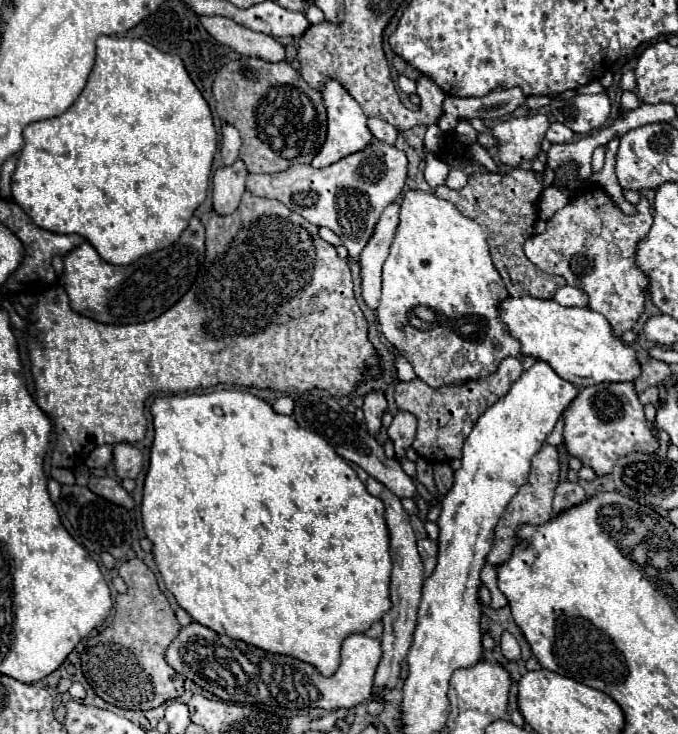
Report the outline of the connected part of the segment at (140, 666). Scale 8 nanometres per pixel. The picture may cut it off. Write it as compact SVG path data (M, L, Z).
M129 559L119 565L119 575L127 583L127 593L117 595L115 599L115 617L107 625L107 629L99 635L93 635L85 643L85 651L81 653L81 665L83 673L87 675L93 689L103 697L107 703L123 707L123 709L155 709L163 705L169 699L177 699L183 695L183 675L177 673L167 661L165 651L173 643L173 639L179 633L179 623L175 619L175 613L165 597L163 591L159 591L155 573L141 561L141 559Z

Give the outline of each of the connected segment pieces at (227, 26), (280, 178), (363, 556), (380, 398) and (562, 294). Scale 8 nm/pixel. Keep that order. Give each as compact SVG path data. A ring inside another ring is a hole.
M201 17L201 25L223 45L229 45L241 55L257 57L269 63L285 61L285 45L277 39L251 31L227 17Z
M373 141L367 149L353 153L325 169L313 169L311 165L293 165L287 171L281 173L263 173L263 175L249 175L247 177L247 191L257 195L257 197L267 197L267 199L277 199L281 203L285 203L291 211L299 213L301 217L305 217L309 223L317 225L317 227L329 227L347 247L349 251L349 261L359 261L359 255L363 251L363 247L367 245L367 241L371 239L377 219L381 215L381 211L391 205L407 179L407 157L403 151L399 151L397 147L389 147L387 143L381 141Z
M221 389L205 395L157 397L151 407L151 413L155 425L155 439L151 447L149 473L145 477L145 487L143 487L141 515L143 515L145 533L155 545L153 547L155 563L163 575L167 589L175 595L177 603L193 617L193 621L213 629L215 633L245 641L263 651L301 659L317 667L321 675L331 677L339 667L339 651L345 637L353 633L365 633L375 621L381 621L381 617L391 609L389 531L385 525L383 517L385 509L381 499L367 493L365 485L351 469L351 465L345 459L341 459L333 451L333 447L325 443L325 439L321 439L313 431L299 427L291 417L277 415L269 403L251 393Z
M373 391L365 397L363 403L363 411L365 411L365 423L367 423L367 431L369 435L377 435L381 429L381 417L387 411L387 401L385 395L381 391Z
M569 285L561 287L561 289L555 293L553 299L555 299L559 305L565 305L565 307L587 307L587 301L589 301L589 297L587 297L587 293L585 293L583 289L569 287Z

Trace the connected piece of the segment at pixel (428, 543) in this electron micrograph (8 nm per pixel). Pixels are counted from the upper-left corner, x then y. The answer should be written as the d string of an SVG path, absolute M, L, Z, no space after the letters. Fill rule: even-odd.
M421 539L417 541L417 547L425 565L425 577L429 577L437 565L437 543L431 539Z

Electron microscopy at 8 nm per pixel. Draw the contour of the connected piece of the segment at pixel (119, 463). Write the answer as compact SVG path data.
M119 443L113 449L113 463L115 463L115 471L121 479L135 479L139 475L139 471L143 469L143 455L137 447Z

